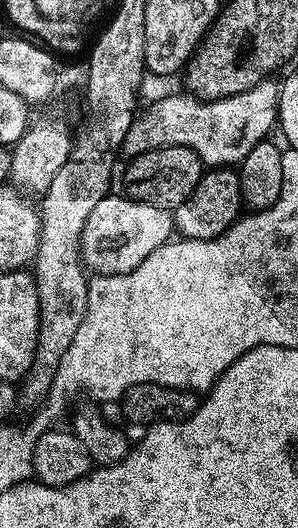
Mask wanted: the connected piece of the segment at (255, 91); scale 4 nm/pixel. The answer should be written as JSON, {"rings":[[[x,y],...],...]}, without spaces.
{"rings":[[[269,78],[258,82],[242,94],[234,94],[230,98],[218,98],[217,100],[198,100],[191,94],[184,96],[164,96],[157,104],[148,108],[148,113],[137,115],[132,121],[130,130],[124,139],[123,151],[129,157],[138,156],[141,152],[150,152],[153,148],[189,148],[198,154],[200,161],[205,166],[236,166],[240,161],[254,150],[264,140],[269,139],[268,131],[277,127],[277,112],[279,110],[280,84],[275,79]]]}

